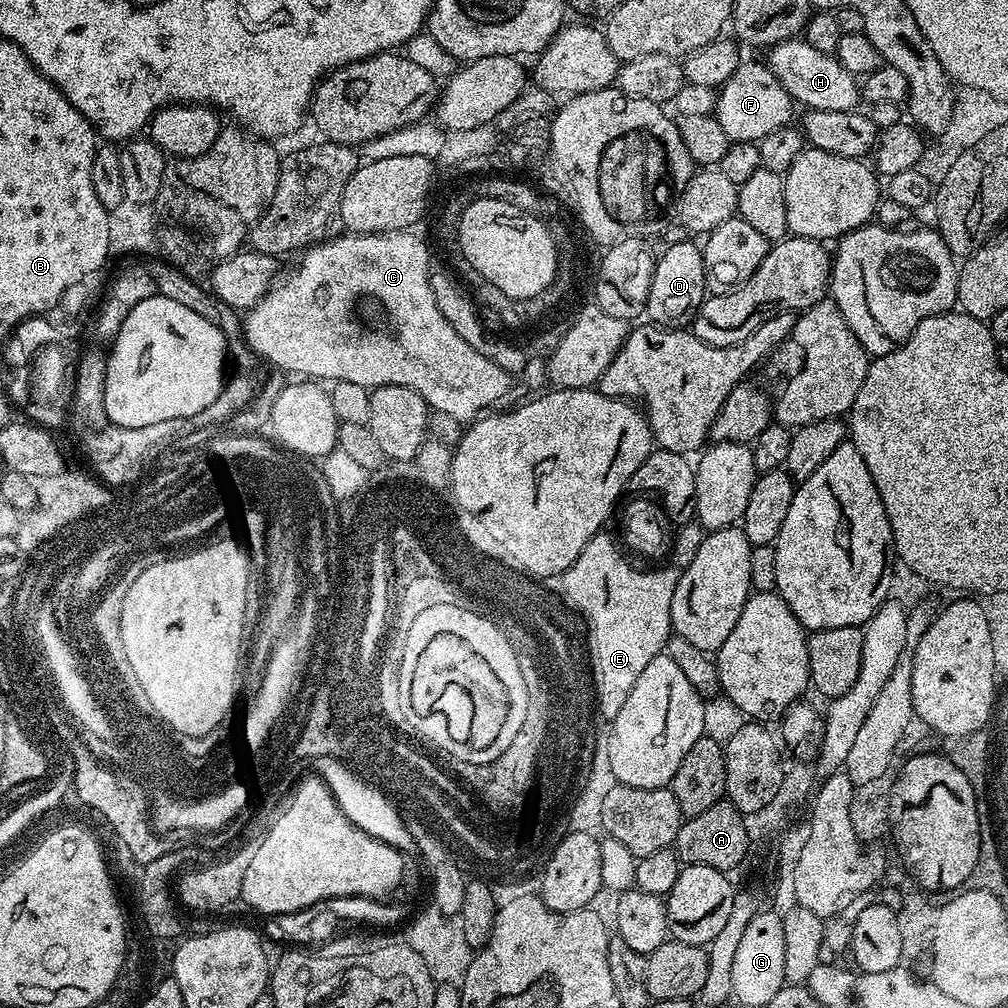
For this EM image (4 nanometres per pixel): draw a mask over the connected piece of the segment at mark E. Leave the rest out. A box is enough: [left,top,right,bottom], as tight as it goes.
[558,531,680,718]

